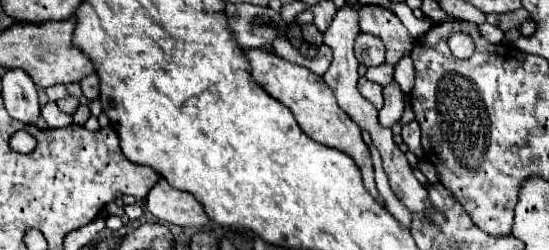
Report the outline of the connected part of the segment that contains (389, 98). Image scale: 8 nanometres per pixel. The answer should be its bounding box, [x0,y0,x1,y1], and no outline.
[378,81,404,127]

